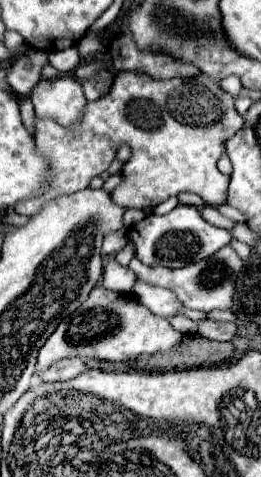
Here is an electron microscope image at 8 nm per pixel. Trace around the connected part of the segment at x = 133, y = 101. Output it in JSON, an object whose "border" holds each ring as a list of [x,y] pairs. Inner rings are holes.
{"border":[[[122,71],[114,77],[114,83],[104,97],[100,97],[94,103],[86,103],[82,119],[78,119],[76,123],[62,127],[48,117],[34,119],[34,139],[38,143],[38,151],[42,151],[48,157],[54,171],[52,187],[42,197],[34,201],[22,201],[20,205],[16,205],[16,213],[32,217],[34,213],[40,213],[40,209],[52,199],[86,189],[92,177],[108,169],[108,165],[114,161],[116,151],[122,145],[130,147],[132,157],[122,167],[122,183],[110,193],[114,203],[122,207],[148,207],[152,203],[158,205],[164,199],[178,195],[180,191],[190,191],[200,195],[208,205],[220,205],[226,197],[228,177],[218,171],[216,161],[226,151],[226,141],[234,137],[234,133],[242,129],[242,125],[244,119],[234,109],[234,97],[222,91],[218,83],[206,75],[198,75],[192,79],[154,81],[142,73]]]}

